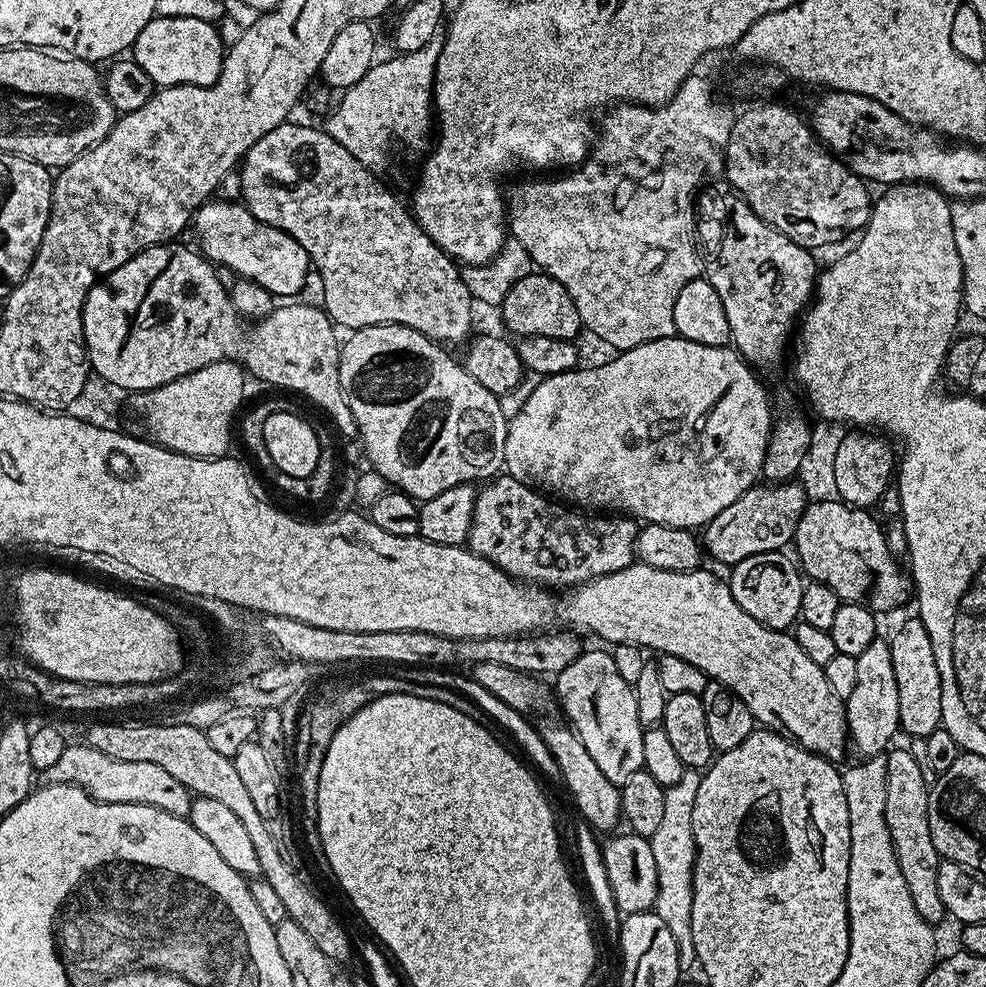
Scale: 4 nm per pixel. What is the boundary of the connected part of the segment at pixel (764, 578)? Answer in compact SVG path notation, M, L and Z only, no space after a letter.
M783 551L754 554L742 562L731 565L732 576L727 577L728 588L734 594L734 602L758 622L768 628L788 630L800 620L802 590L806 583L797 561Z

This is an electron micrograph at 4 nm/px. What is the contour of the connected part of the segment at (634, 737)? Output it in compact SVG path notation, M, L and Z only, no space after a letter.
M581 651L580 657L570 662L566 670L555 673L554 680L554 696L560 699L568 715L567 723L579 734L582 746L586 746L590 758L594 758L598 770L602 770L602 774L617 786L624 784L630 774L641 771L644 766L642 738L645 727L638 718L633 685L618 674L611 651Z

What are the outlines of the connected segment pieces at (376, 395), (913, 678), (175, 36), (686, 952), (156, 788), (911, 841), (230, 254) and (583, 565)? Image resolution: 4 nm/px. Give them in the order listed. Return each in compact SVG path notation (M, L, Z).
M375 324L365 328L357 328L351 333L349 340L343 341L340 350L341 388L344 398L348 401L350 410L354 414L358 440L364 443L364 452L368 455L367 462L378 474L382 476L393 489L405 492L417 502L434 498L434 494L442 494L442 490L450 490L459 484L472 484L487 481L495 477L505 467L504 451L508 441L508 421L502 414L499 396L490 394L486 386L481 386L477 380L470 378L464 369L463 363L451 356L447 347L441 346L437 341L424 336L418 330L408 328L404 324Z
M919 618L904 620L890 636L890 658L894 661L894 678L898 678L898 718L900 732L905 737L925 737L935 728L941 727L942 718L942 674L938 672L938 661L934 659L934 646L926 626Z
M153 16L142 34L132 43L131 59L135 60L146 74L150 74L156 88L169 88L189 84L191 88L209 88L220 77L224 65L226 45L220 37L216 24L202 22L202 18L170 18Z
M686 770L679 782L664 789L666 803L663 817L650 837L654 850L654 866L658 866L658 898L655 911L662 922L674 934L674 942L678 946L678 958L681 969L688 970L696 964L694 950L694 934L690 930L690 910L694 906L692 893L692 867L696 865L696 843L694 842L694 798L698 794L701 773Z
M86 742L69 743L62 758L58 758L58 762L47 768L42 776L49 784L76 784L101 804L145 804L175 816L187 817L194 799L193 793L182 786L178 778L166 774L162 766L154 766L154 762L118 762L118 758L94 750Z
M893 747L887 753L886 762L886 826L890 830L890 838L894 842L894 850L898 858L898 866L902 870L902 878L906 878L906 886L910 889L910 898L914 902L914 910L922 914L926 923L936 926L946 913L942 906L942 898L938 895L938 866L942 857L934 850L934 838L930 838L930 822L928 821L928 785L922 778L922 768L907 747Z
M227 198L216 199L209 199L207 204L196 211L194 217L196 236L200 239L198 248L204 259L211 260L213 265L219 266L221 269L229 268L230 271L236 272L232 274L235 274L239 279L253 280L272 296L277 298L299 297L296 295L303 290L304 283L308 280L308 272L310 276L310 261L306 250L302 250L302 246L298 246L298 242L294 242L294 238L290 238L290 234L254 218L254 214L250 214L250 210L245 208L243 203L233 202Z
M500 474L489 479L477 491L474 518L466 544L474 554L486 558L518 581L543 586L548 590L571 590L587 580L629 568L636 560L637 531L637 521L627 514L585 514L549 498L529 484L518 482L513 476Z

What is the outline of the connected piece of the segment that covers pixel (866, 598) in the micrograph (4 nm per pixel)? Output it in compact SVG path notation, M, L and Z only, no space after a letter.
M841 499L809 503L796 527L794 549L799 567L809 581L830 586L841 601L864 604L883 614L910 600L914 585L909 573L905 569L903 572L892 557L892 548L872 514L862 508L851 508Z

